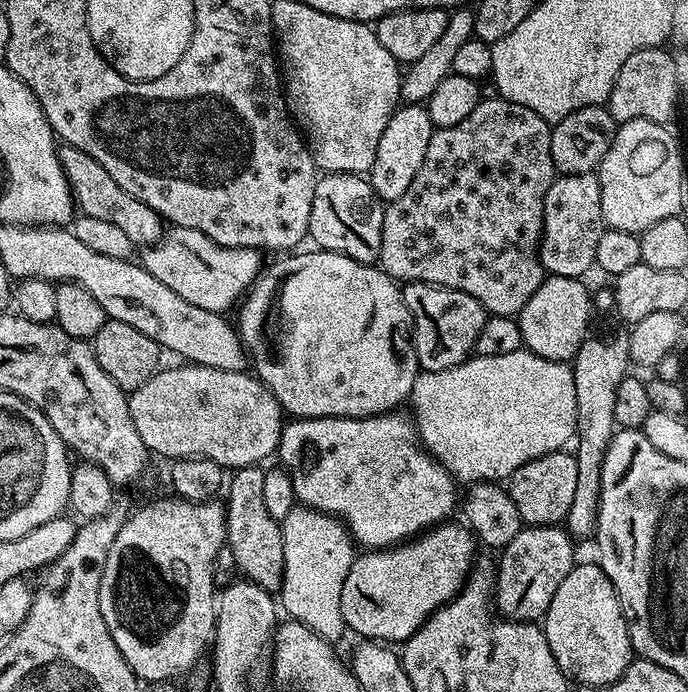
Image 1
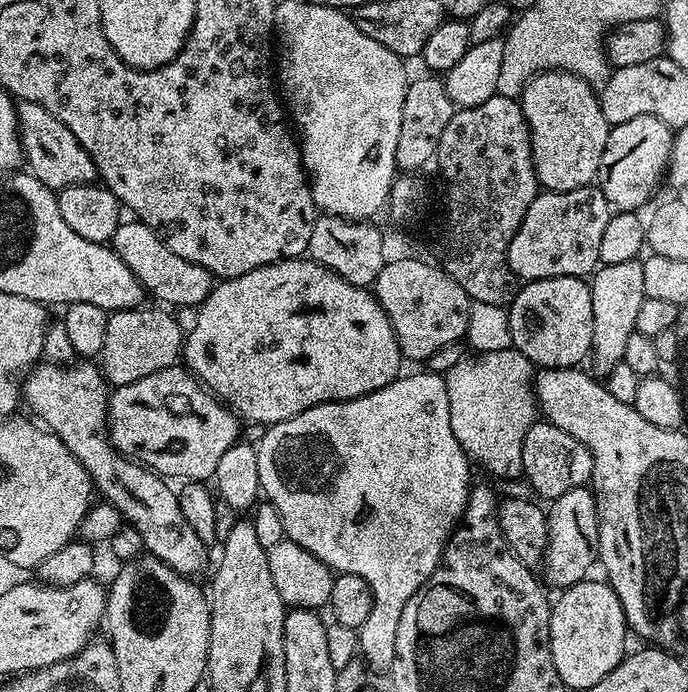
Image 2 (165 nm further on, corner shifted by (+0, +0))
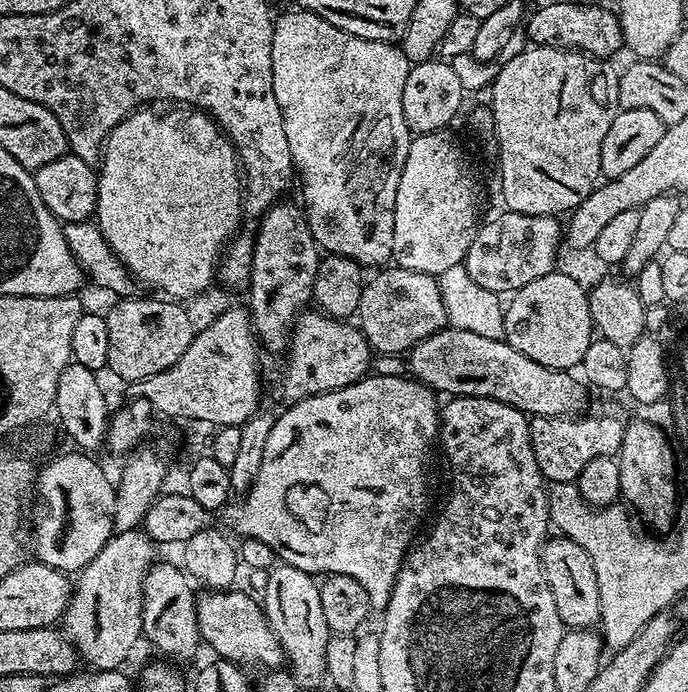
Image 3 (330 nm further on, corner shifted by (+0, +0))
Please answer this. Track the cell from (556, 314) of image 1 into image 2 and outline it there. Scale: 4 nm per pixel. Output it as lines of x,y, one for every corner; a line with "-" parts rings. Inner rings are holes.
578,276
546,278
525,283
517,291
514,302
507,309
512,347
520,351
525,358
541,369
574,368
589,359
594,338
594,306
592,289
587,279

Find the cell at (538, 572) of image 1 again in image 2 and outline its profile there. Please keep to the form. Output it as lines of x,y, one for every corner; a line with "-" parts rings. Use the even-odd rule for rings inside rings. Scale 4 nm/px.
591,487
566,490
557,500
547,505
548,549
542,561
542,580
549,589
563,590
585,579
598,560
600,527
596,513
596,496

